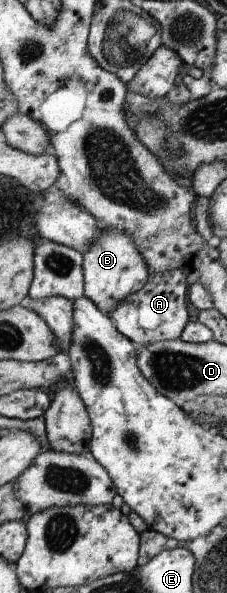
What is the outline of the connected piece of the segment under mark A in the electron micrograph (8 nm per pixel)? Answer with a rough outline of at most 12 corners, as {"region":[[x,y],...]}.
{"region":[[153,274],[109,316],[137,346],[190,324],[187,274]]}

